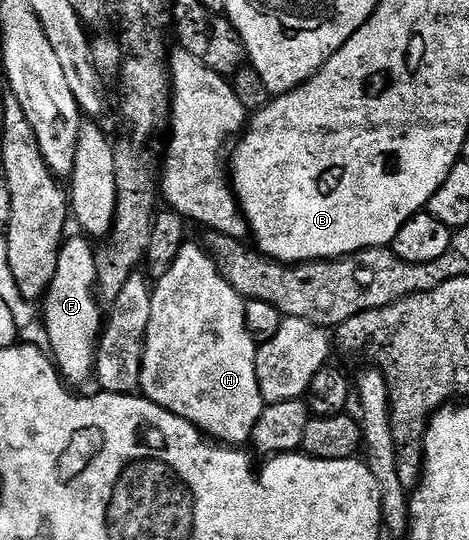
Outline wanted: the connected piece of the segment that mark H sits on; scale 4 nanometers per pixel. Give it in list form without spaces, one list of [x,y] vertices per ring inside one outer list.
[[[191,242],[184,244],[176,260],[169,265],[169,272],[155,281],[151,291],[153,306],[145,336],[139,391],[150,402],[170,410],[170,414],[186,418],[186,422],[221,445],[247,445],[266,403],[256,373],[258,345],[246,330],[244,297],[236,293],[226,278],[222,278],[218,266],[203,247]]]

